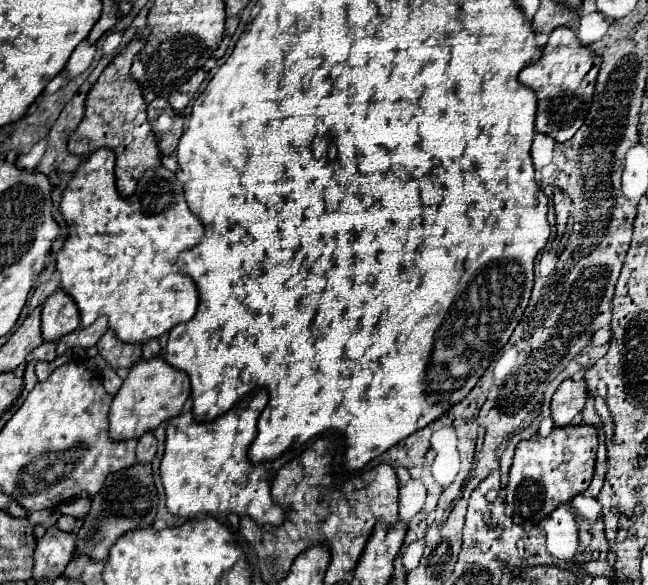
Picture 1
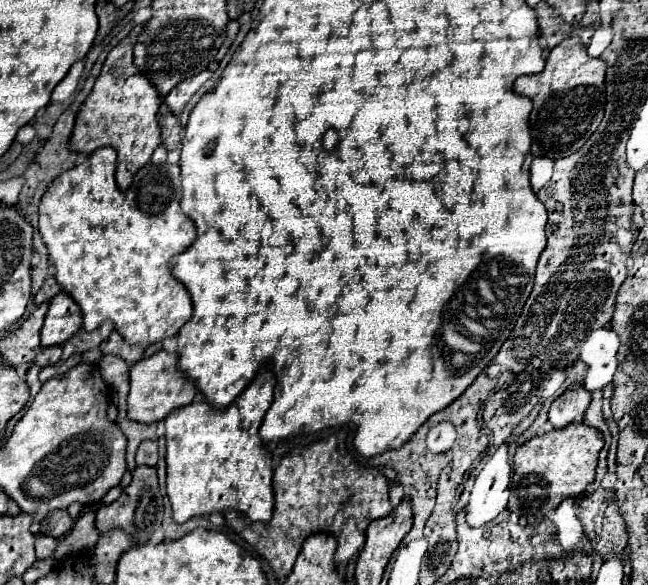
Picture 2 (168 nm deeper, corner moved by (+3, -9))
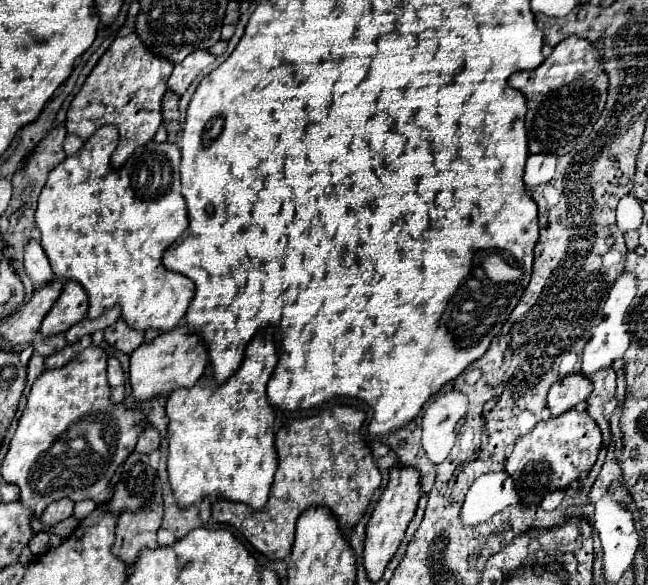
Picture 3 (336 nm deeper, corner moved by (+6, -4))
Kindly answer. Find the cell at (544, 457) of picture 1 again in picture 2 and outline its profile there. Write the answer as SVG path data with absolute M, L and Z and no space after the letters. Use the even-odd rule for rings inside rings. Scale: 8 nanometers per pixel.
M573 422L561 430L551 430L521 444L513 454L509 512L525 516L529 524L539 524L547 512L555 510L565 498L587 490L587 486L595 480L601 448L603 434L583 422Z

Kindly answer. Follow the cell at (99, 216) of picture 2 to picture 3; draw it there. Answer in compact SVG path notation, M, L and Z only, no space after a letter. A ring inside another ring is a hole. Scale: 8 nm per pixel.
M104 125L90 137L78 155L66 157L56 165L38 197L36 227L42 233L42 249L46 251L52 271L58 277L78 281L88 293L88 317L96 319L114 305L122 309L122 319L136 331L158 329L172 331L184 317L194 299L194 283L162 265L164 251L186 231L188 211L180 195L180 149L174 143L156 143L140 147L122 169L110 169L106 143L112 143L112 127Z

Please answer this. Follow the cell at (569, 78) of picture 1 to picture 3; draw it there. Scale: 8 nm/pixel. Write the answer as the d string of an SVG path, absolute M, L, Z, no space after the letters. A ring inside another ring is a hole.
M576 35L560 41L540 67L518 71L508 79L508 83L522 91L528 101L528 151L550 155L566 155L590 135L604 109L608 93L608 77L602 69L600 53L592 43Z

